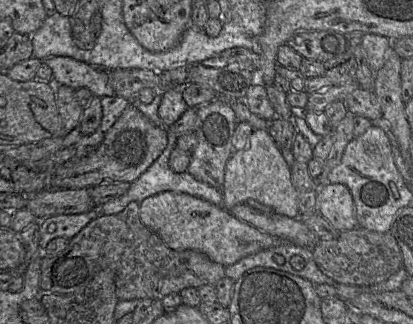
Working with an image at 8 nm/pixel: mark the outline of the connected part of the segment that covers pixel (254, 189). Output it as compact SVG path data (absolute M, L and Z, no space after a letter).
M265 129L253 130L245 147L234 152L227 160L221 193L224 208L229 211L248 199L254 199L271 207L277 214L299 218L297 193L292 184L290 167Z

